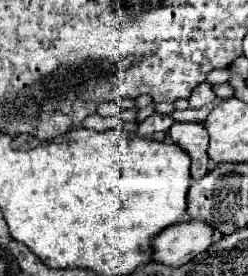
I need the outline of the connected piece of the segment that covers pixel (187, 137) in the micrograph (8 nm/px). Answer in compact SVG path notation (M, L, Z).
M174 122L168 130L172 142L180 146L192 158L192 178L200 178L208 172L208 132L202 122Z

